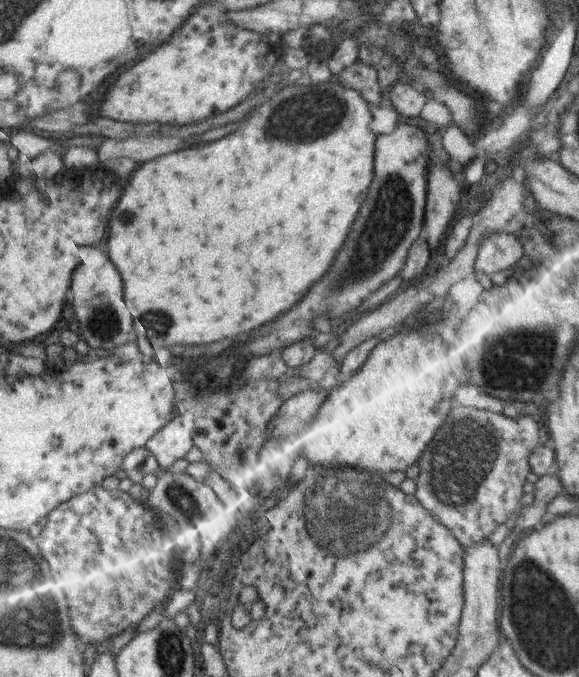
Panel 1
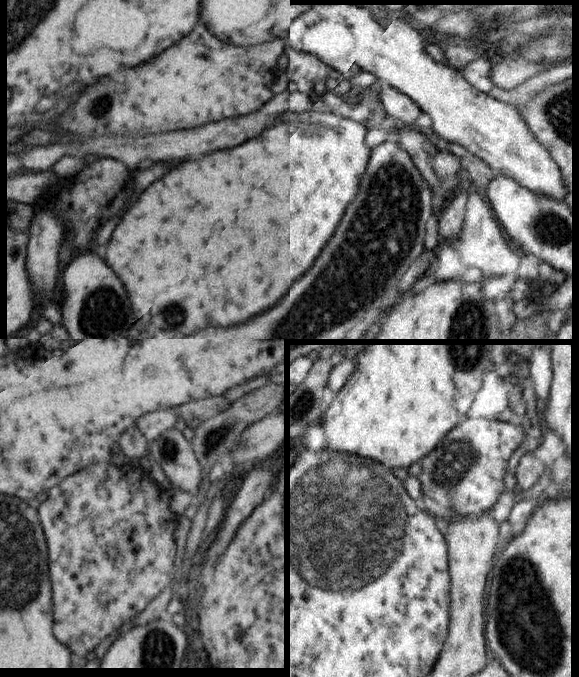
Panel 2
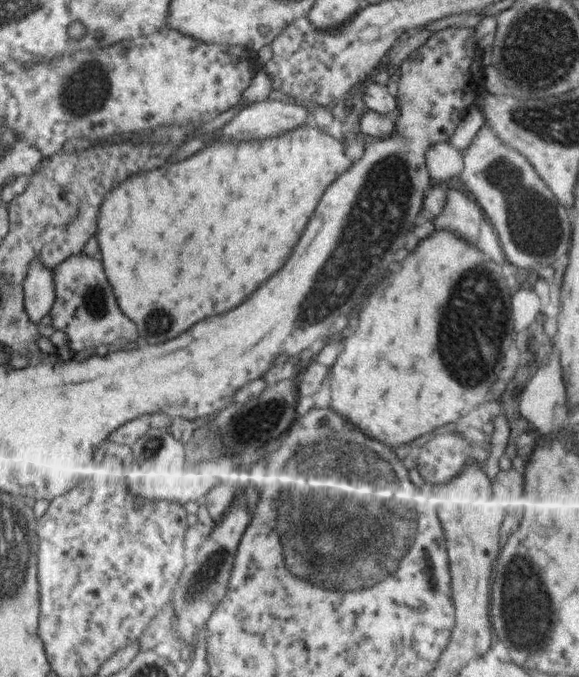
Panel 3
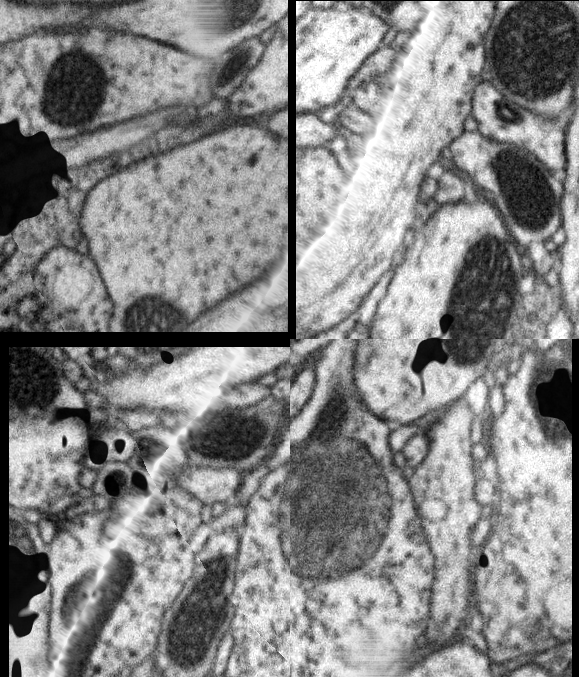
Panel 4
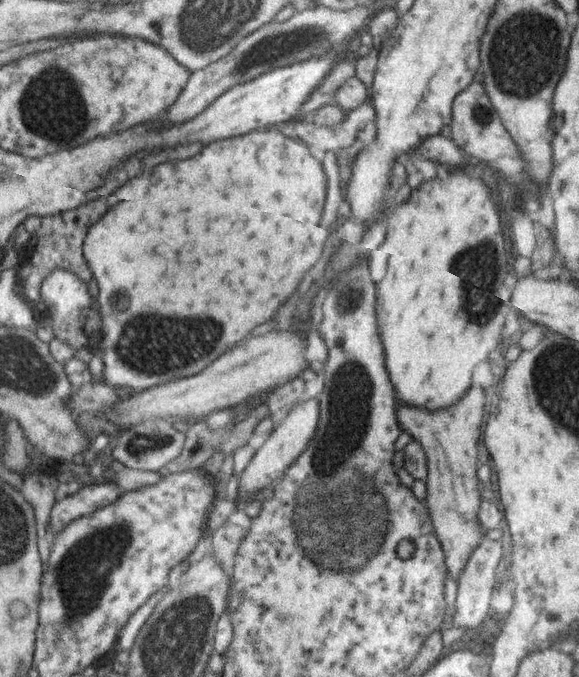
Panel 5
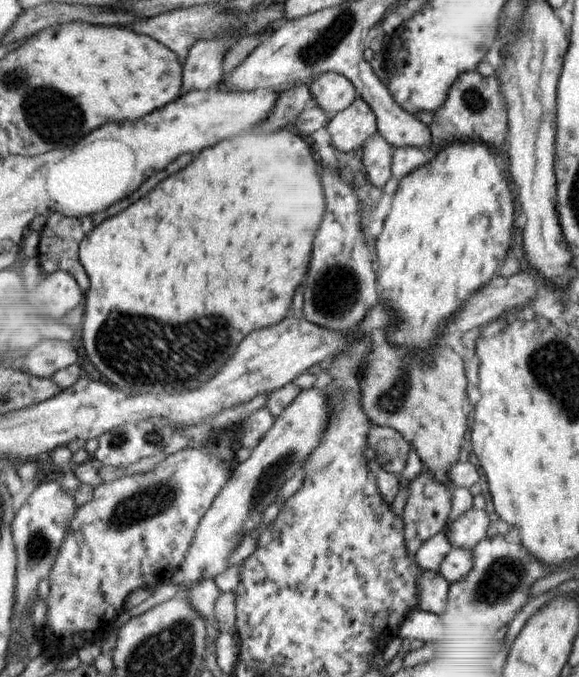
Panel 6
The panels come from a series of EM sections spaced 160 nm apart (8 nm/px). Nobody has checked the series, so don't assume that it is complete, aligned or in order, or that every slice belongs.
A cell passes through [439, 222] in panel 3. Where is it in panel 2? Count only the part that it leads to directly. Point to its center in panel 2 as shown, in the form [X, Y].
[480, 244]

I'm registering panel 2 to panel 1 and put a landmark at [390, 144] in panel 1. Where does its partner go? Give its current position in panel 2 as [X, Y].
[392, 150]

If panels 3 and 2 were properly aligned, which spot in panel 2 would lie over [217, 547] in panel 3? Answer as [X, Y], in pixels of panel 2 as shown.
[216, 531]

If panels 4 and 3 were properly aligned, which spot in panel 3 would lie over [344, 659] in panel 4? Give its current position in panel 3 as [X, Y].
[369, 662]

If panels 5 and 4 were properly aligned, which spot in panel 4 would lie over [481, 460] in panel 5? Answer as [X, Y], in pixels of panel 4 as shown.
[467, 450]

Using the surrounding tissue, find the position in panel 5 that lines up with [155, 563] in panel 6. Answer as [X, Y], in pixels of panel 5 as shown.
[162, 561]

